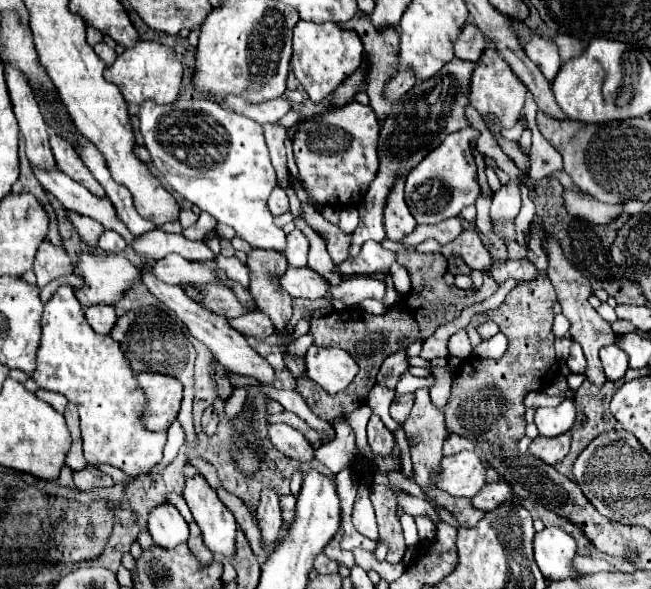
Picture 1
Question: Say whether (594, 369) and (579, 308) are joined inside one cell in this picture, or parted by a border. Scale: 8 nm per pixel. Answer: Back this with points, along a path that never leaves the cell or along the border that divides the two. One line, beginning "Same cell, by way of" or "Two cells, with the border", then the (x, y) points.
Same cell, by way of (593, 349)

